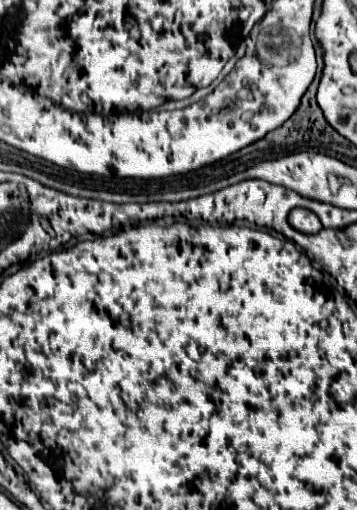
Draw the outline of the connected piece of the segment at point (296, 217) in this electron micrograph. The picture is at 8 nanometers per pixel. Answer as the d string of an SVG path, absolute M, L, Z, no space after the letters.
M294 208L290 212L290 220L288 220L298 232L304 232L304 234L316 234L320 232L322 224L318 220L316 214L312 214L310 210L304 210L304 208Z

